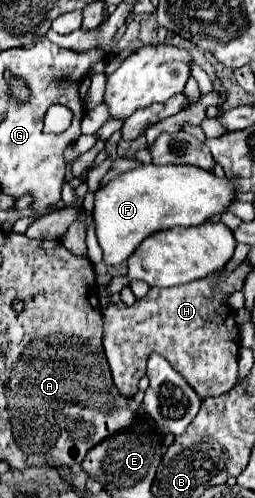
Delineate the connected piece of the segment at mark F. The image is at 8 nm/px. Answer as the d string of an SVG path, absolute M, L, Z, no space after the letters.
M142 164L116 176L112 182L98 188L94 198L92 218L96 222L98 242L104 250L104 258L96 272L106 274L110 266L126 262L144 242L144 238L160 230L204 224L212 216L226 212L236 202L236 196L238 188L234 184L234 178L220 178L212 170L190 164Z

